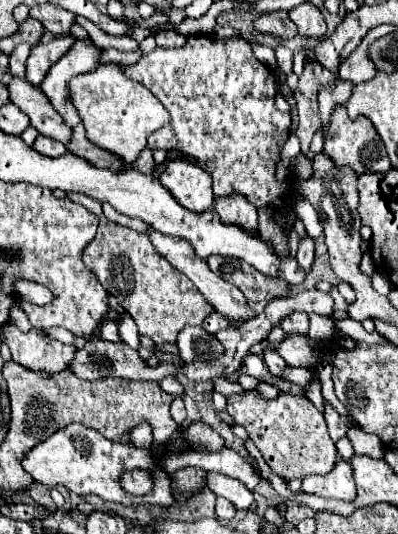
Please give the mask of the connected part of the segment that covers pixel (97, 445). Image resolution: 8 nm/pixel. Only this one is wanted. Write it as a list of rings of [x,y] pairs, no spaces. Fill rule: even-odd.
[[[70,423],[64,429],[56,431],[52,437],[36,445],[22,461],[24,469],[34,477],[34,481],[46,485],[46,487],[66,487],[68,491],[76,495],[98,495],[104,501],[122,503],[122,505],[172,505],[172,479],[170,475],[160,467],[154,465],[154,455],[150,449],[140,449],[134,445],[110,441],[102,437],[98,431]],[[134,469],[150,469],[154,473],[154,493],[148,493],[148,497],[132,497],[132,493],[126,493],[120,487],[120,477],[124,471]]]

